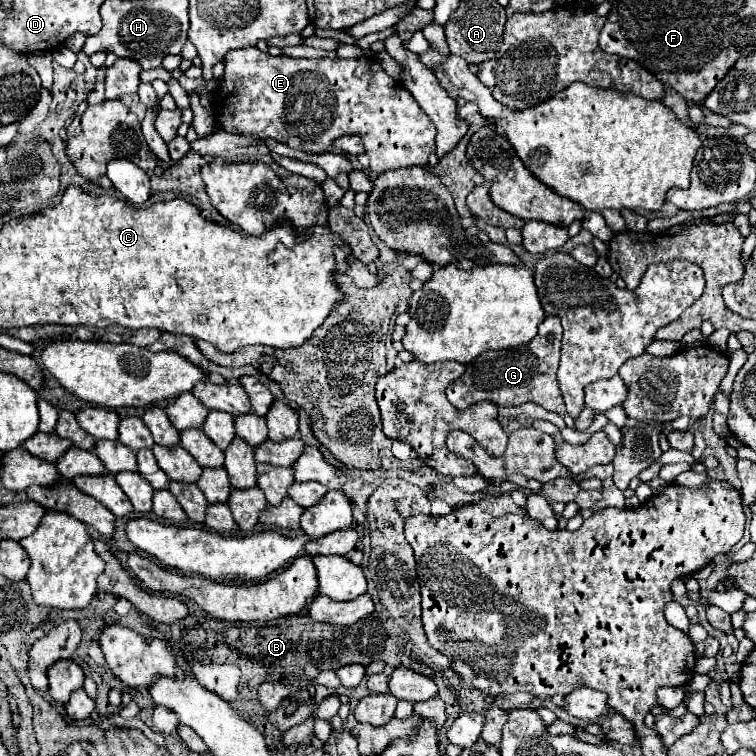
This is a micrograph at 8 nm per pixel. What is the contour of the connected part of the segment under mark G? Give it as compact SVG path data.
M547 316L539 324L539 334L529 344L509 350L491 350L467 364L467 372L447 388L447 398L459 410L465 410L475 402L489 400L497 406L521 406L525 402L535 402L545 410L565 414L565 404L555 380L555 372L559 368L559 352L561 322L557 316Z

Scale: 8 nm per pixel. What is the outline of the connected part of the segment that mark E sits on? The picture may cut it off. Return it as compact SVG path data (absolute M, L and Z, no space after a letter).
M253 46L237 48L225 56L221 92L215 96L213 104L223 130L241 132L245 136L257 134L259 138L275 138L303 152L329 152L335 138L343 134L357 134L365 144L365 154L369 156L369 168L373 174L427 164L429 154L435 152L435 126L429 116L425 116L411 92L397 84L375 58L289 58L271 56Z

